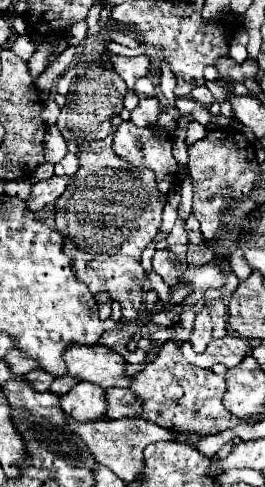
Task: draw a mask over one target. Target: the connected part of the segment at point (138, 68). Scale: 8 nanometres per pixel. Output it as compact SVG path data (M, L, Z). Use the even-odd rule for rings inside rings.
M109 55L115 71L125 79L127 87L131 89L135 85L135 81L139 77L147 77L151 75L151 65L149 65L149 57L147 55L139 55L139 57L121 57L121 55Z

